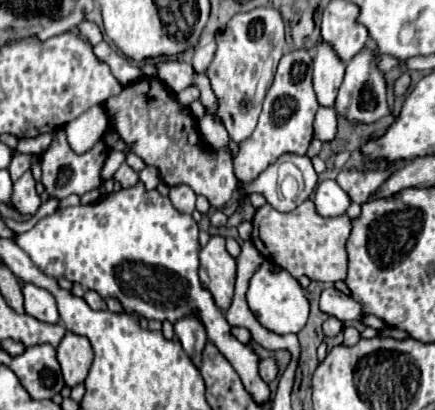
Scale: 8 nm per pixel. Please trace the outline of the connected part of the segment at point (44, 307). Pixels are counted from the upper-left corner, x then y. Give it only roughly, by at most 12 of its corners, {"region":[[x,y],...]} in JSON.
{"region":[[23,284],[25,312],[41,322],[59,322],[49,290]]}

